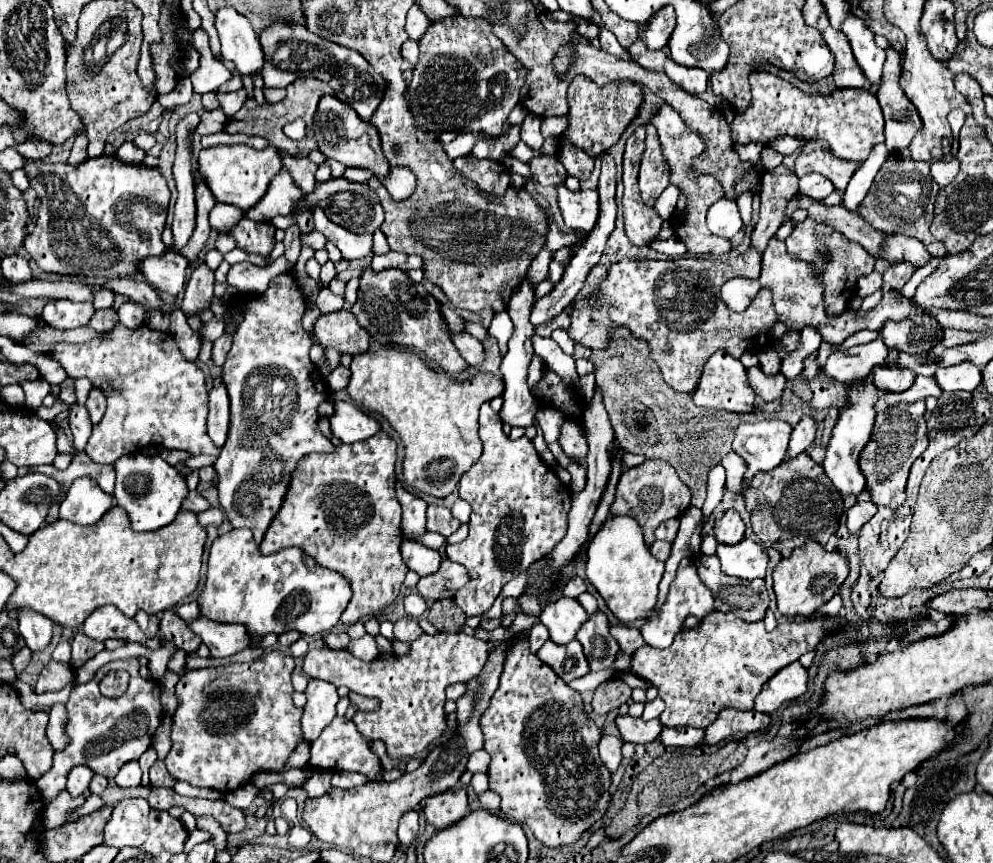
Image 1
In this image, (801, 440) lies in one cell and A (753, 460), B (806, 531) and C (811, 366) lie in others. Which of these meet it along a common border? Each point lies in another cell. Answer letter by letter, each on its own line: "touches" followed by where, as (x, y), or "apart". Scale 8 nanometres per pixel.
A: touches (788, 442)
B: touches (797, 455)
C: apart

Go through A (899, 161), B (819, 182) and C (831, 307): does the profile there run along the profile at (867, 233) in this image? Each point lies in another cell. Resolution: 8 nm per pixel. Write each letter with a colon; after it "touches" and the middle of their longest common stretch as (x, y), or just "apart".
A: touches (869, 224)
B: touches (811, 198)
C: touches (843, 235)

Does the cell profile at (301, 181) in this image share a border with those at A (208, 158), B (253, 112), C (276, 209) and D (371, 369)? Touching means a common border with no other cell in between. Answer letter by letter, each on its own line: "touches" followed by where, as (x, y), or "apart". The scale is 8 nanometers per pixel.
A: touches (279, 158)
B: touches (291, 155)
C: touches (294, 182)
D: apart

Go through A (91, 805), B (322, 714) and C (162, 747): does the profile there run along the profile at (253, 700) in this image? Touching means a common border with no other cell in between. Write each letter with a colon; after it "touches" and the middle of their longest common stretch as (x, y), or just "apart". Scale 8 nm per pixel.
A: apart
B: touches (300, 724)
C: touches (170, 739)

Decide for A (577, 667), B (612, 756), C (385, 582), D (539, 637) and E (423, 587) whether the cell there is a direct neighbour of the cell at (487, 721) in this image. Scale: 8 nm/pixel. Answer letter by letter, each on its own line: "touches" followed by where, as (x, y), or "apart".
A: touches (551, 669)
B: touches (600, 757)
C: apart
D: touches (529, 644)
E: apart

